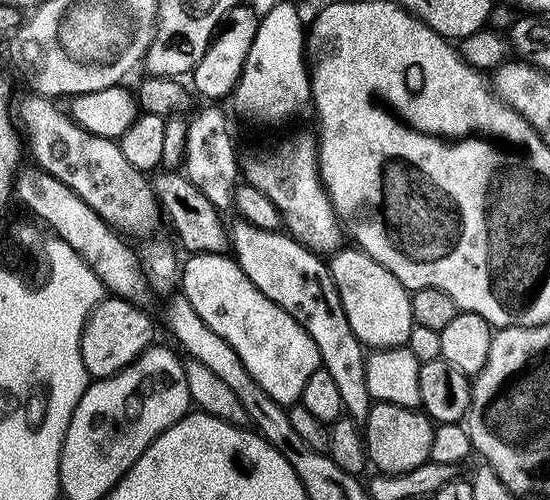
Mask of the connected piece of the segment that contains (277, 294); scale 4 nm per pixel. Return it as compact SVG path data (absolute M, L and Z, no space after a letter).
M242 218L235 220L228 229L227 240L237 265L260 292L287 310L287 314L291 314L291 318L295 318L295 322L311 334L321 355L321 367L327 369L331 378L335 378L335 386L339 386L339 398L348 419L364 422L371 407L365 377L367 352L351 330L351 322L347 322L347 314L333 275L329 273L328 263L284 231L257 228Z

